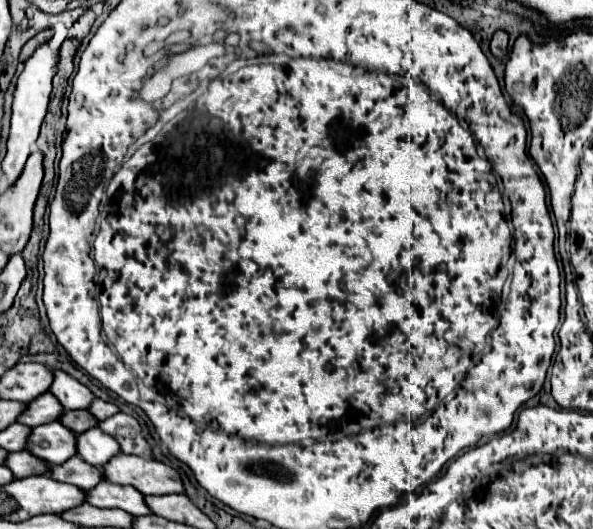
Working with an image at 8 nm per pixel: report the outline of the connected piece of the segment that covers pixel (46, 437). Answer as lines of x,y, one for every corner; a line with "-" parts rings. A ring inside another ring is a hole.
46,423
32,429
32,437
28,441
28,451
48,463
62,465
70,457
78,455
76,451
76,435
74,431
56,423
-
42,443
42,447
40,447

